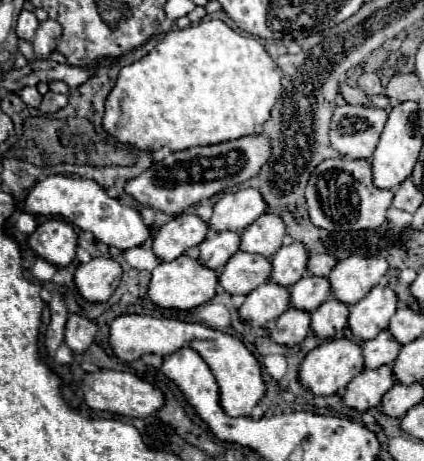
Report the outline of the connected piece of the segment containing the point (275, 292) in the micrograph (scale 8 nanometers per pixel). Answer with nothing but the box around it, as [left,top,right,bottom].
[239,281,289,327]

